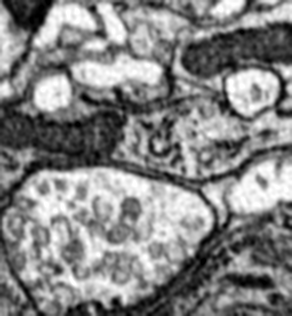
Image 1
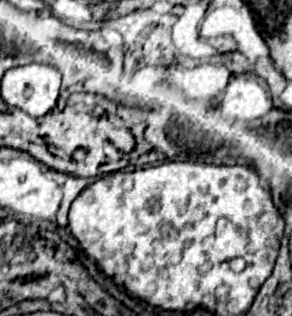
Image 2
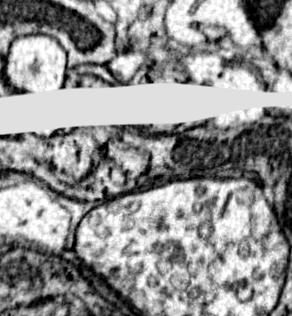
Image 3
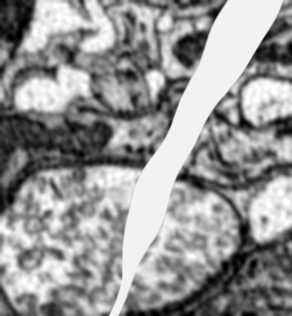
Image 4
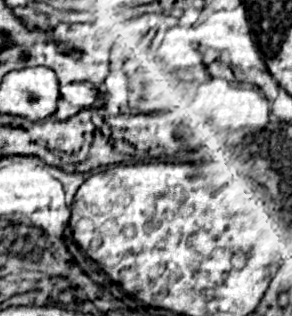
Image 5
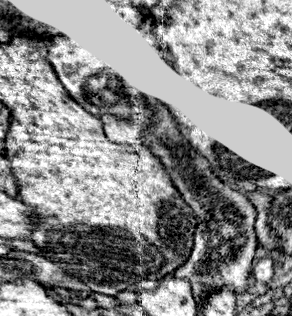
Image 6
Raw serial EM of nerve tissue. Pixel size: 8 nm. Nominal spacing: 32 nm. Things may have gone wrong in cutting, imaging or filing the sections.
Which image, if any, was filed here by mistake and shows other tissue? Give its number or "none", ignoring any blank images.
6

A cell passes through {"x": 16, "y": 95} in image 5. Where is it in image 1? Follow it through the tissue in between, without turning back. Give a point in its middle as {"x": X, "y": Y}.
{"x": 249, "y": 91}

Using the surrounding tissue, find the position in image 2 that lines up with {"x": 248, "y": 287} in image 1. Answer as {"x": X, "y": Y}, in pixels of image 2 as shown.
{"x": 36, "y": 284}

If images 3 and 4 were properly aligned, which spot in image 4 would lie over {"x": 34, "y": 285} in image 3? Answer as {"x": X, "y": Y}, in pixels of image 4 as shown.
{"x": 282, "y": 273}

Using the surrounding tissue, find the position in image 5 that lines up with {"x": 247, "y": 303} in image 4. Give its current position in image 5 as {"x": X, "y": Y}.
{"x": 64, "y": 287}

